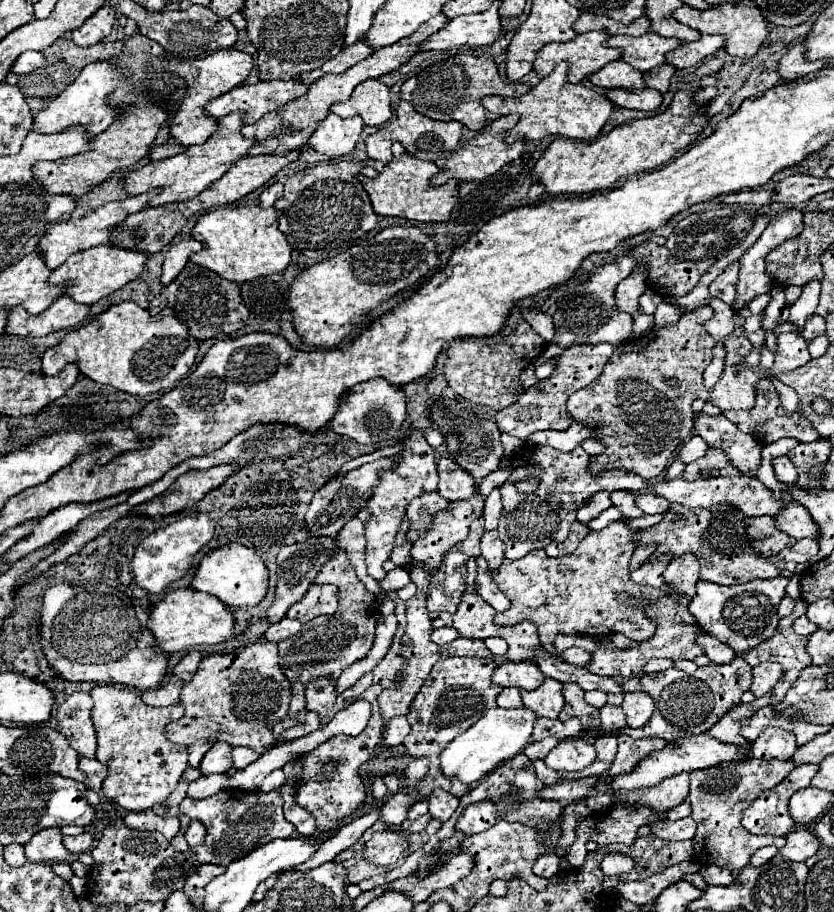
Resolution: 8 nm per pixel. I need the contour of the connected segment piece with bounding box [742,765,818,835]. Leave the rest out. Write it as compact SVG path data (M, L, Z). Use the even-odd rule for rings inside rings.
M818 765L796 767L786 781L774 789L764 791L742 815L742 825L754 835L788 835L794 829L794 821L788 813L788 799L810 785Z

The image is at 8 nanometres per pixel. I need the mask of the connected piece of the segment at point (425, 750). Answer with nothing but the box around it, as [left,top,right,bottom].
[404,657,502,797]

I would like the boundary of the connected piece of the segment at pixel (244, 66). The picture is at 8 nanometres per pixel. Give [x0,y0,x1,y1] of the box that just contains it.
[152,49,254,145]

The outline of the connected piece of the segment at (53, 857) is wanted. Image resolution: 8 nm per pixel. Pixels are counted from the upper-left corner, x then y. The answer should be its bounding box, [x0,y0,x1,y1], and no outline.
[24,829,72,863]

